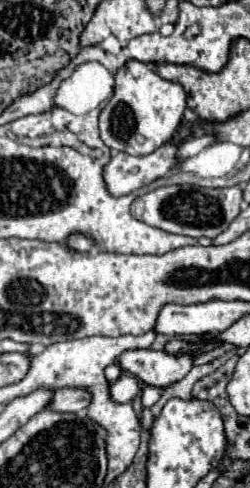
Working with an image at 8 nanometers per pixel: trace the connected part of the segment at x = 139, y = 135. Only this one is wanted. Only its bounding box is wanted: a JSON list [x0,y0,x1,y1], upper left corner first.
[100,61,186,155]

